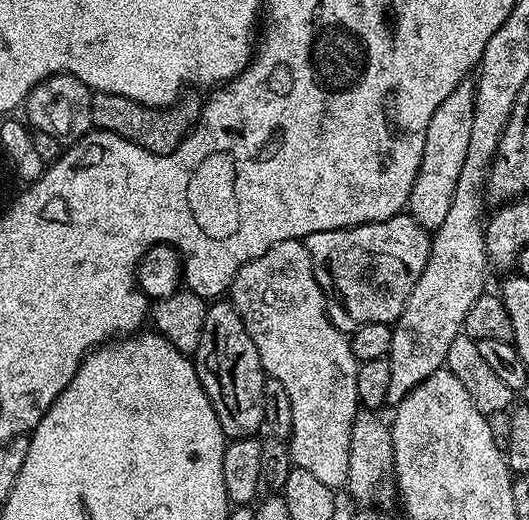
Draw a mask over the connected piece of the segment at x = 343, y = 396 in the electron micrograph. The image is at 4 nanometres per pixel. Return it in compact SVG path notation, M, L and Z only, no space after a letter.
M303 239L278 242L266 254L246 262L232 279L232 305L238 310L254 346L258 346L260 361L271 379L282 382L290 398L292 434L287 441L293 465L310 470L314 478L326 482L333 490L348 483L348 455L350 454L350 426L358 408L356 399L356 370L358 362L348 345L348 336L339 332L328 320L324 295L314 278L310 254Z

